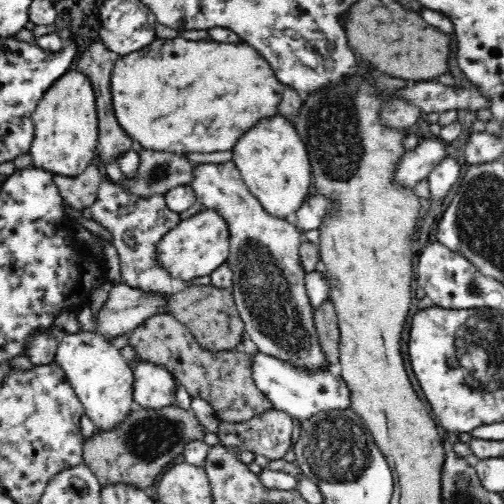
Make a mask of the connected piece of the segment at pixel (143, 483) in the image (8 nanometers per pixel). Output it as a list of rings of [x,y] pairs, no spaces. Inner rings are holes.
[[[171,405],[159,410],[143,409],[130,412],[126,420],[114,430],[100,430],[84,442],[83,464],[98,478],[100,486],[124,483],[147,490],[164,466],[180,456],[188,442],[203,442],[204,427],[192,410],[182,410]]]

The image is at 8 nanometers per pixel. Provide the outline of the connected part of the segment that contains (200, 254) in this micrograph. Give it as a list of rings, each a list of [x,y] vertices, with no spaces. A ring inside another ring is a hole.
[[[202,208],[191,217],[181,220],[167,232],[156,244],[158,263],[166,267],[170,277],[192,280],[199,276],[208,276],[227,261],[230,250],[230,233],[224,217],[214,209]]]

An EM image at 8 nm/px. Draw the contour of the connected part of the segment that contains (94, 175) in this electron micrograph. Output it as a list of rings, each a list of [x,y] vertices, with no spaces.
[[[90,164],[84,172],[79,173],[79,176],[54,175],[53,182],[64,202],[72,208],[83,210],[94,204],[102,178],[97,165]]]

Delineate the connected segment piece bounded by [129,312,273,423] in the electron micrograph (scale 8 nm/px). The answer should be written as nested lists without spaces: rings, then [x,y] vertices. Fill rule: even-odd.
[[[162,312],[144,320],[140,326],[130,332],[129,343],[136,349],[140,360],[166,367],[175,376],[175,379],[180,380],[182,385],[186,387],[186,391],[192,399],[200,398],[208,402],[220,421],[240,423],[273,410],[272,402],[258,390],[252,378],[251,354],[247,354],[245,351],[218,351],[214,353],[206,350],[194,338],[190,329],[186,328],[169,312]]]

